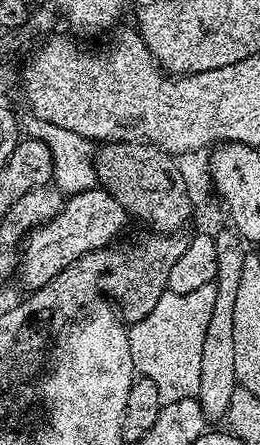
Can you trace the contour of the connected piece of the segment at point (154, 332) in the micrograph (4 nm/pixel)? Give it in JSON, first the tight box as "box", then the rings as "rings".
{"box":[128,283,215,404],"rings":[[[214,283],[201,285],[195,292],[185,294],[166,291],[147,317],[128,328],[130,356],[136,372],[157,386],[160,404],[172,404],[198,394],[202,342],[215,300]]]}

